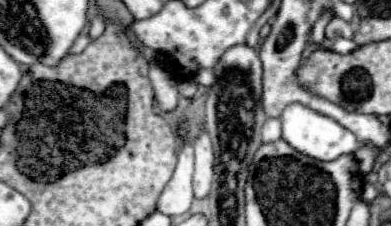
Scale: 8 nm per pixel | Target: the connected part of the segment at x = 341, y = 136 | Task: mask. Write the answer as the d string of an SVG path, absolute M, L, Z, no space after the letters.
M288 105L288 109L284 109L284 113L280 115L280 121L282 121L282 139L302 155L308 155L316 161L334 161L340 155L354 153L360 147L354 133L344 129L338 121L332 121L330 117L324 117L304 105Z

